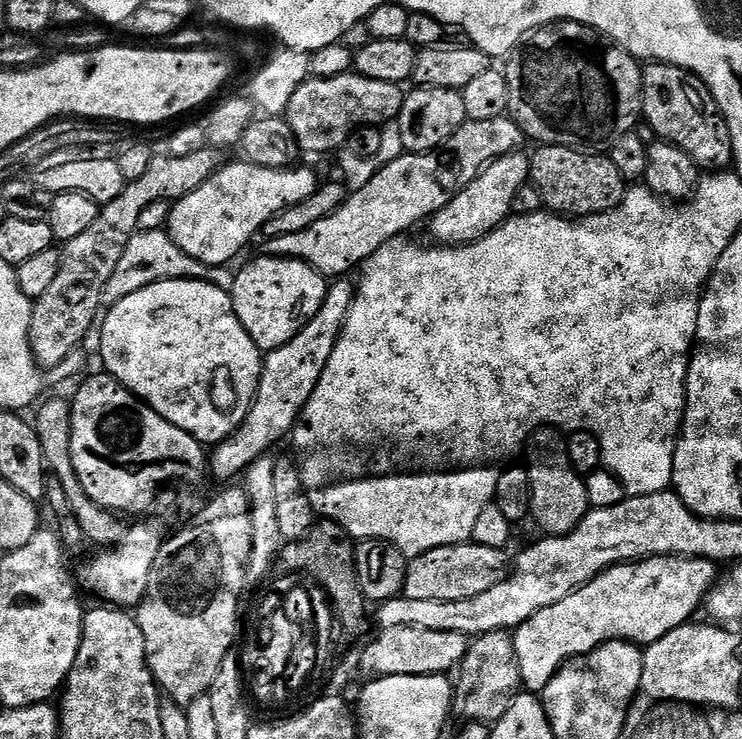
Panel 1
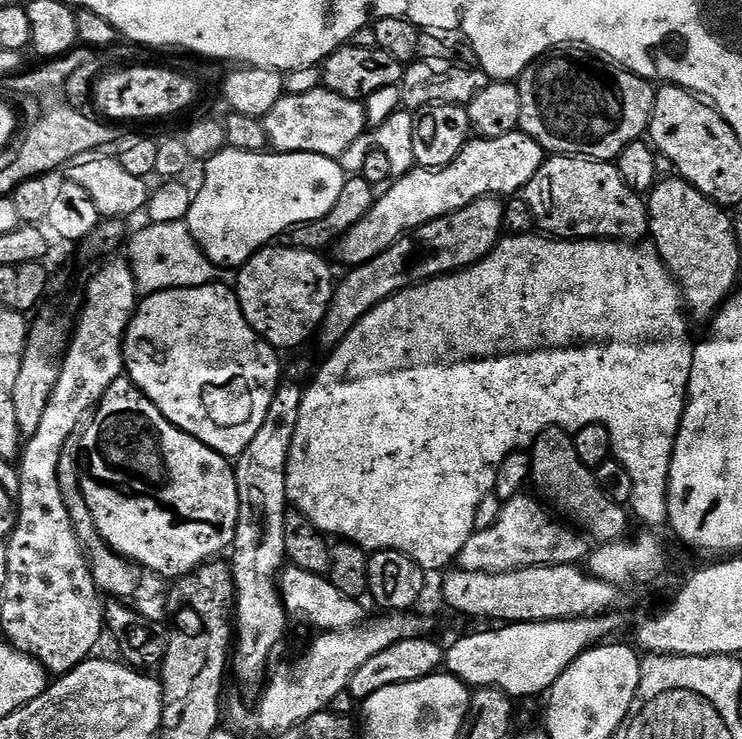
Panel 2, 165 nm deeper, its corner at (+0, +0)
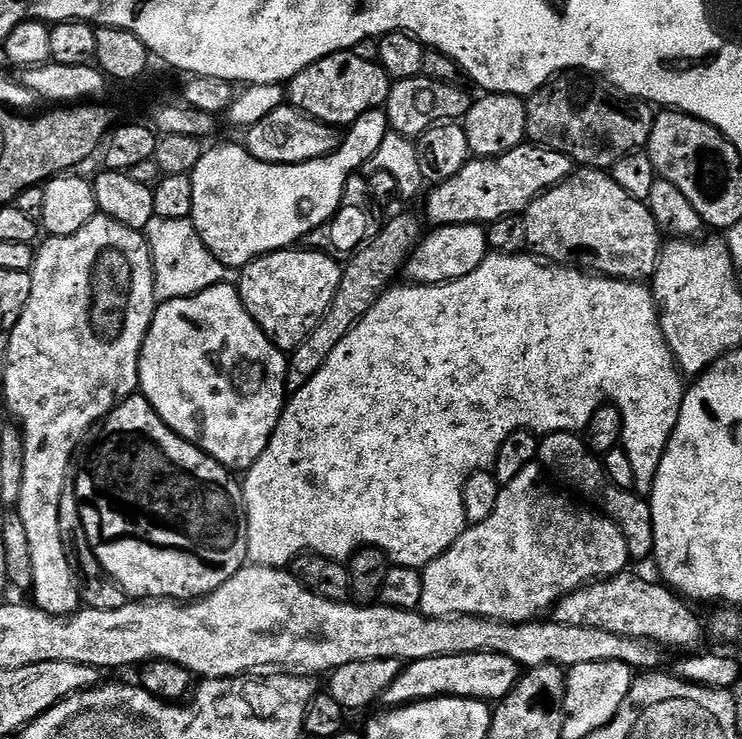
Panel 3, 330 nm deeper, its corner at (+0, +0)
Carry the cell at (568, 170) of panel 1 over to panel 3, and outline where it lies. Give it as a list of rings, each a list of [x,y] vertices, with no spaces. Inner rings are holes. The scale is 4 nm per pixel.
[[[577,167],[572,175],[565,178],[562,183],[556,184],[553,188],[545,188],[534,202],[530,202],[530,206],[522,213],[522,219],[526,226],[528,248],[545,261],[555,262],[561,266],[575,266],[597,276],[611,276],[613,280],[644,282],[656,273],[656,263],[662,247],[662,233],[655,222],[654,214],[651,213],[645,201],[630,198],[630,194],[626,194],[626,190],[622,190],[622,186],[618,186],[618,182],[614,182],[614,178],[607,171],[598,168]]]

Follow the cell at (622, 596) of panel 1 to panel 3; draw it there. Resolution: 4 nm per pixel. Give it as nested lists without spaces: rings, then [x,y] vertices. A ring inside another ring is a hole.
[[[493,652],[422,658],[405,663],[401,667],[398,678],[390,682],[382,700],[388,706],[415,704],[417,700],[433,700],[435,696],[462,696],[465,700],[499,702],[506,694],[510,694],[521,675],[520,665],[508,656]]]

